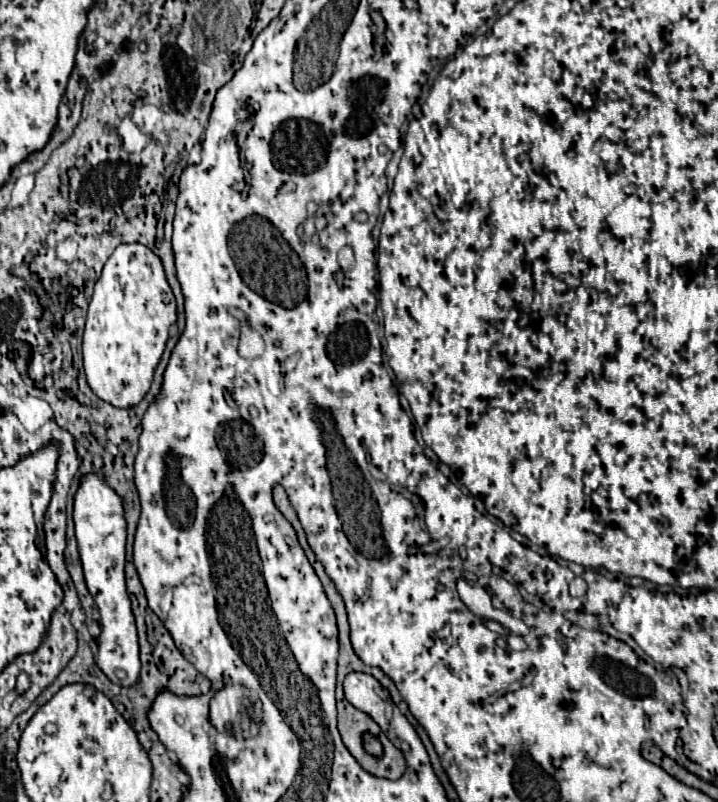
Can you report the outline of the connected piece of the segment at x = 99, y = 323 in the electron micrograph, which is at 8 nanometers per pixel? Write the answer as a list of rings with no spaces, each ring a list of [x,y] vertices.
[[[118,245],[116,251],[106,261],[100,279],[94,285],[94,295],[88,307],[86,331],[84,331],[84,371],[90,389],[114,407],[134,407],[138,405],[152,385],[154,369],[164,353],[170,325],[176,323],[176,301],[172,289],[166,281],[164,267],[160,259],[144,245]]]

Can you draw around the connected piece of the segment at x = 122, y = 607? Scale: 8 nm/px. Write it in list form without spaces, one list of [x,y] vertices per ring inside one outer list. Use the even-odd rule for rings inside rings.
[[[92,473],[82,477],[80,489],[74,497],[74,525],[86,585],[100,611],[102,633],[98,637],[98,667],[112,683],[118,685],[118,681],[122,679],[122,687],[132,687],[138,683],[140,674],[140,649],[124,579],[126,519],[122,511],[122,499],[108,487],[102,475]]]

